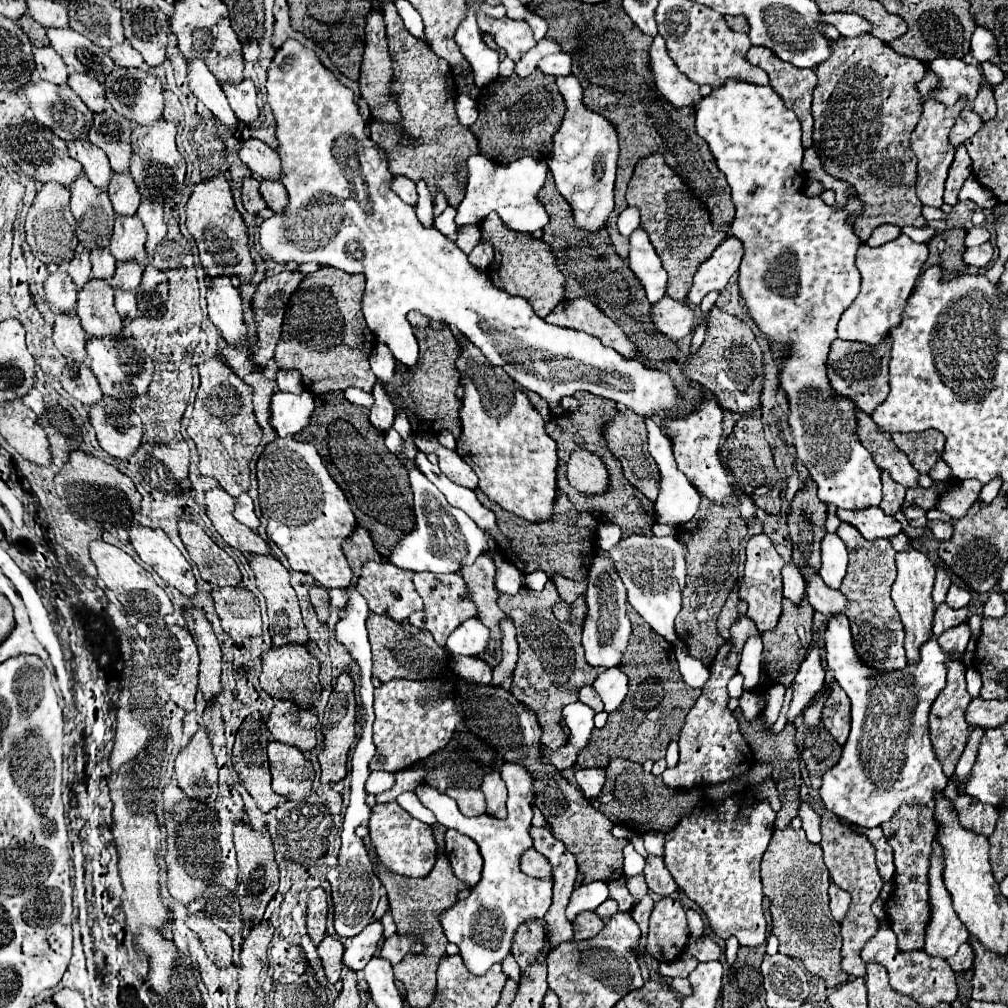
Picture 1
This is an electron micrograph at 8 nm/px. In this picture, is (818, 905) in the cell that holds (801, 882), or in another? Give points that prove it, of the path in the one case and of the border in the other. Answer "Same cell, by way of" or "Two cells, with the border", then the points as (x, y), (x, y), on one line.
Same cell, by way of (810, 893)

